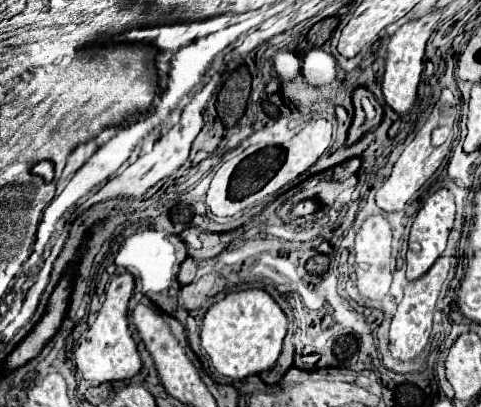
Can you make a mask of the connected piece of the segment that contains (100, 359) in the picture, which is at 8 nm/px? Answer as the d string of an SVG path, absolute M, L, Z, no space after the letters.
M131 273L117 275L107 289L105 303L95 319L95 323L89 327L87 337L81 339L77 351L75 351L75 365L81 371L81 377L87 381L97 383L109 383L109 381L123 381L131 379L141 369L141 357L137 351L137 343L129 331L127 323L127 303L135 289L135 277Z

